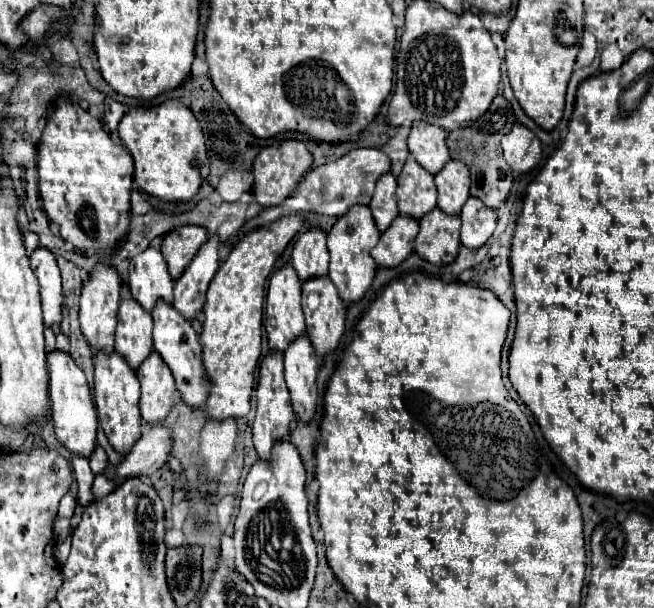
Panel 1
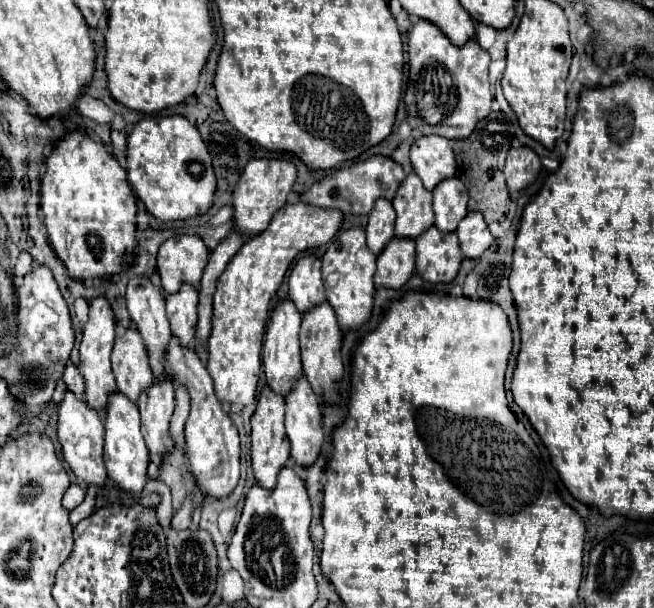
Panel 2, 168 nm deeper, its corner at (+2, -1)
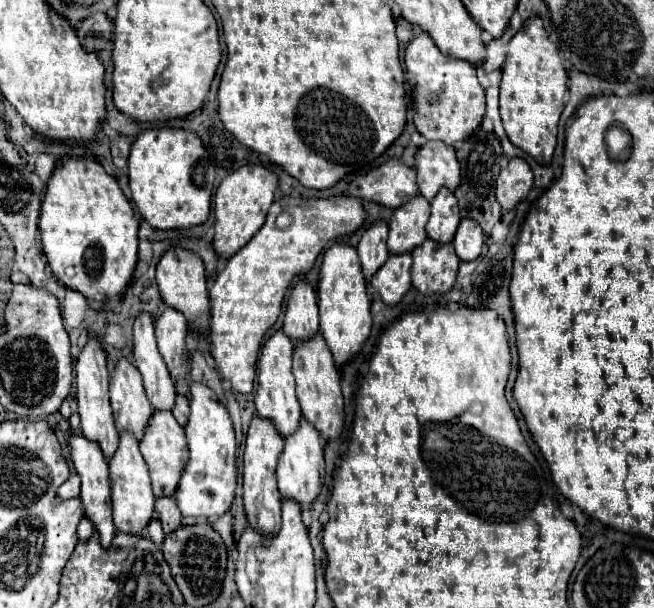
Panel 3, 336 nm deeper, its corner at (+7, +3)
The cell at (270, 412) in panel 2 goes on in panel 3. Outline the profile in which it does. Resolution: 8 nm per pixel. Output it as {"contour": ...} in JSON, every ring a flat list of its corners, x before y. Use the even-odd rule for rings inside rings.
{"contour":[[253,415,243,459,243,503,249,525,265,535,277,533,281,525,281,495,277,493,277,481,275,481,275,467,281,449,283,449,283,437,275,429,275,423,271,419]]}

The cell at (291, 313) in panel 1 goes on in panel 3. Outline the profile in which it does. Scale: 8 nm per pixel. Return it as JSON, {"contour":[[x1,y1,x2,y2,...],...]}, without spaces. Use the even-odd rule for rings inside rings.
{"contour":[[277,329,261,347,261,357,259,357,259,377,257,377,257,395,255,395,255,405,257,413,261,417,267,417,275,423,277,431,287,437,293,433,299,425,301,419,301,407,295,395,295,381,291,373,291,355,293,355,293,343,289,337,285,337,283,329]]}

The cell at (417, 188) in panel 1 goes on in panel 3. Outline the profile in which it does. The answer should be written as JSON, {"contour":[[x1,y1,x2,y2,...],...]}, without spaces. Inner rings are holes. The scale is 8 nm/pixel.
{"contour":[[415,195,393,211,389,221,389,253,413,251,427,239,425,225,429,219,429,201,423,195]]}

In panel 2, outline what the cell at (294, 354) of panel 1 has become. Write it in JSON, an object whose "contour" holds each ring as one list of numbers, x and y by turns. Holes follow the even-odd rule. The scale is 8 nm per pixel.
{"contour":[[300,377,294,391,286,397,286,437,296,467,306,469,316,463,324,443,322,413,320,399,310,389,306,377]]}

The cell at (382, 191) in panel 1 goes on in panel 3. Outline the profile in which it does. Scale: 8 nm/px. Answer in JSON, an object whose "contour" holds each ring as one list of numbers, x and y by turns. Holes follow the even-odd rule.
{"contour":[[377,221,373,223,361,237,359,245,357,245,357,251,359,251,359,259,361,259,361,267,363,267,363,273,369,281,369,277,387,261,389,257,389,249,385,245,387,241,387,233,389,233,389,227,385,221]]}

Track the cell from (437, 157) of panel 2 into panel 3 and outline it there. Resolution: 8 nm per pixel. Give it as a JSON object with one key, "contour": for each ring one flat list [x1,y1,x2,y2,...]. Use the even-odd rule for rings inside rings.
{"contour":[[427,141,415,153,417,185,419,193,431,201,439,187,449,187,455,191,459,185,459,163,455,149,441,141]]}

